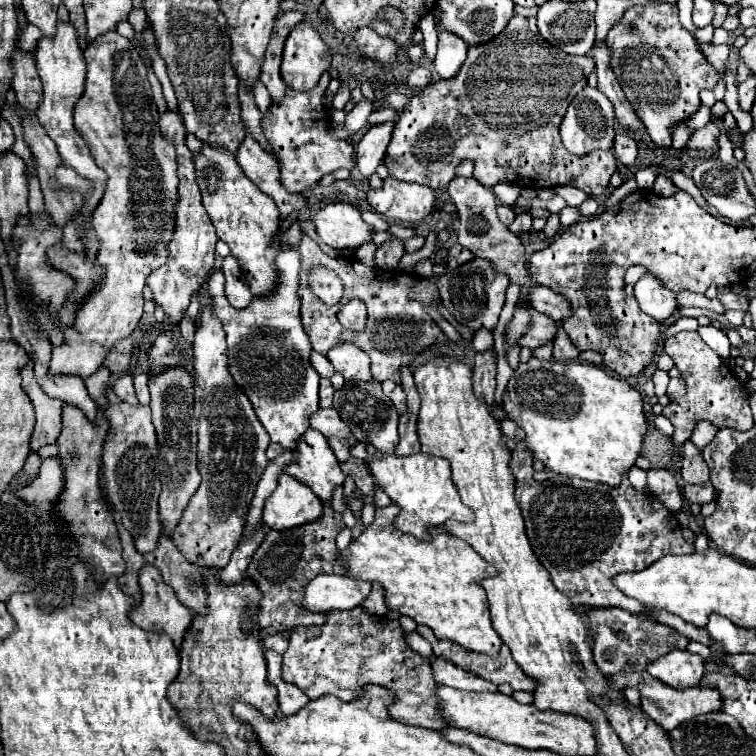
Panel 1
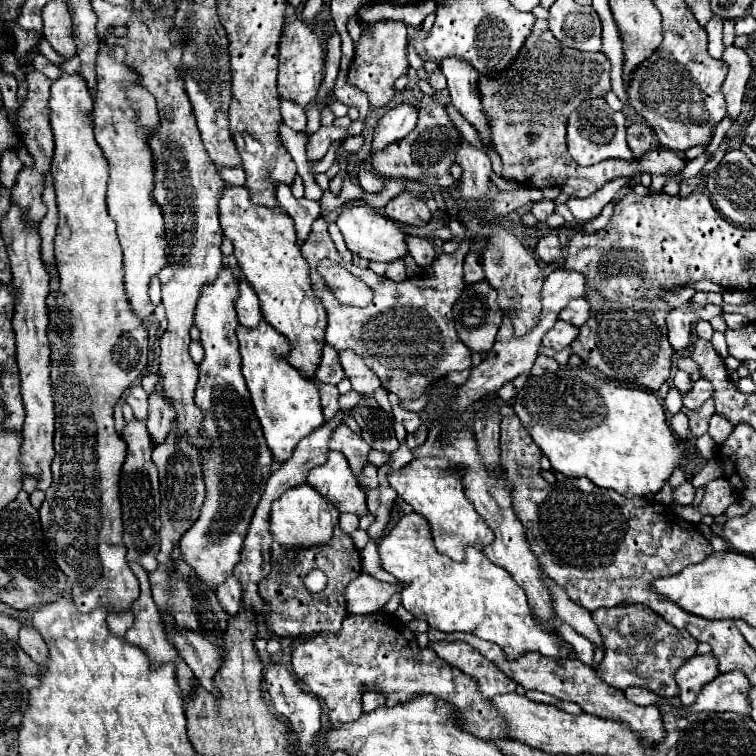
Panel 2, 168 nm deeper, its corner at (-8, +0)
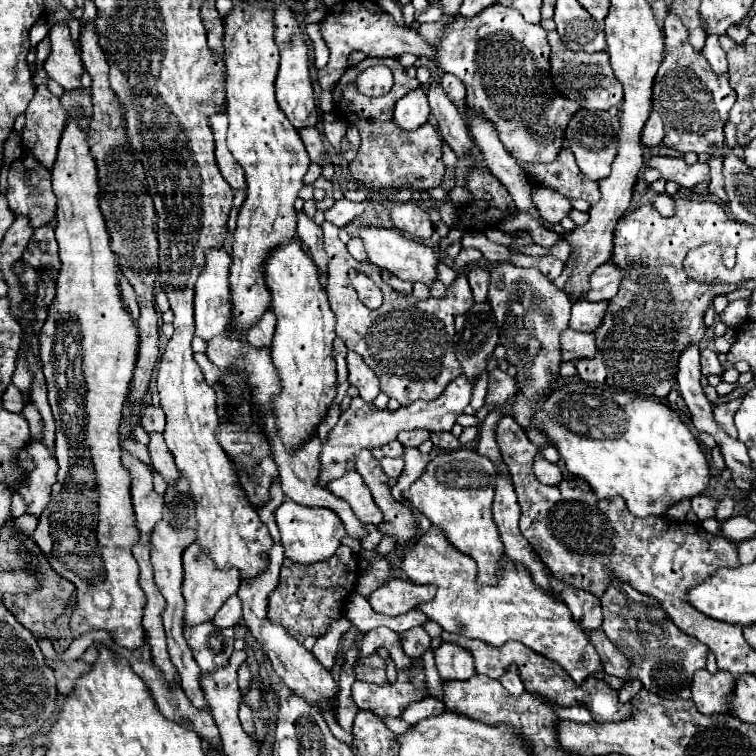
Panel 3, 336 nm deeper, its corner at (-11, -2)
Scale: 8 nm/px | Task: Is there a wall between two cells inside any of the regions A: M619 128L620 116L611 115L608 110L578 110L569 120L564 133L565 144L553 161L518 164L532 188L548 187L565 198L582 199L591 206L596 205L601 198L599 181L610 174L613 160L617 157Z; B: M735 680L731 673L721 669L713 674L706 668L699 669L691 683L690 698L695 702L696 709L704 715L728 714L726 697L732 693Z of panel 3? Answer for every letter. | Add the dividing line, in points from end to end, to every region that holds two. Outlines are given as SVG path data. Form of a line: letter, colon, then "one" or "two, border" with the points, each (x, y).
A: two, border (565, 142), (573, 154), (578, 168), (585, 175), (598, 181)
B: one

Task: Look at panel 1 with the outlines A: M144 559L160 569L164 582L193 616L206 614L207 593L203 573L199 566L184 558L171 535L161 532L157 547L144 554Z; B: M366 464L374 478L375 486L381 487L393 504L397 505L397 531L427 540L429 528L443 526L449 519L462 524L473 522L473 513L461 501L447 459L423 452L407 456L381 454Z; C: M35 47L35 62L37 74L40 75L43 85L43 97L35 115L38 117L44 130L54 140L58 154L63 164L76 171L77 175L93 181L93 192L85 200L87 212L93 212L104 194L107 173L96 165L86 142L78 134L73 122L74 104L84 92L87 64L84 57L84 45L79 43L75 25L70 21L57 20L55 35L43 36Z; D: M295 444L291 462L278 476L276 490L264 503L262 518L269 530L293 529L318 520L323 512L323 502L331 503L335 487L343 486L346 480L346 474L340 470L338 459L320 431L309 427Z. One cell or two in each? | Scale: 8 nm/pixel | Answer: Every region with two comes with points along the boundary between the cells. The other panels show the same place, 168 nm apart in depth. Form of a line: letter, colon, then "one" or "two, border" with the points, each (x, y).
A: one
B: one
C: one
D: two, border (284, 472), (303, 482), (322, 502)

